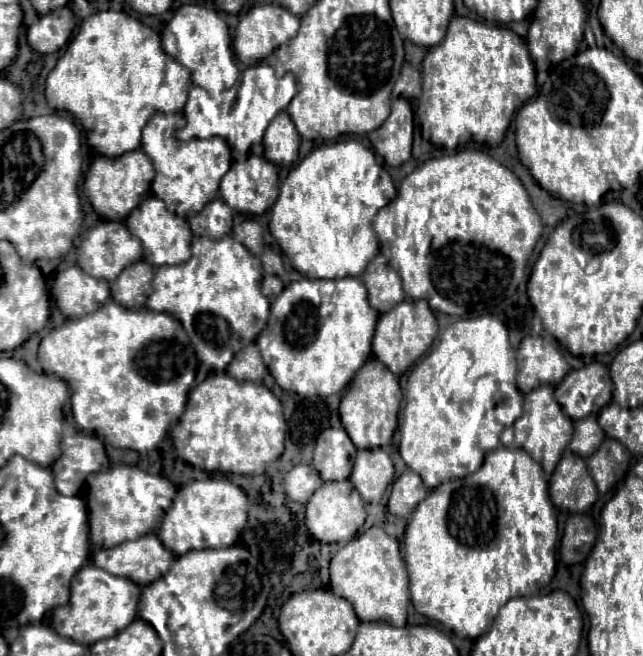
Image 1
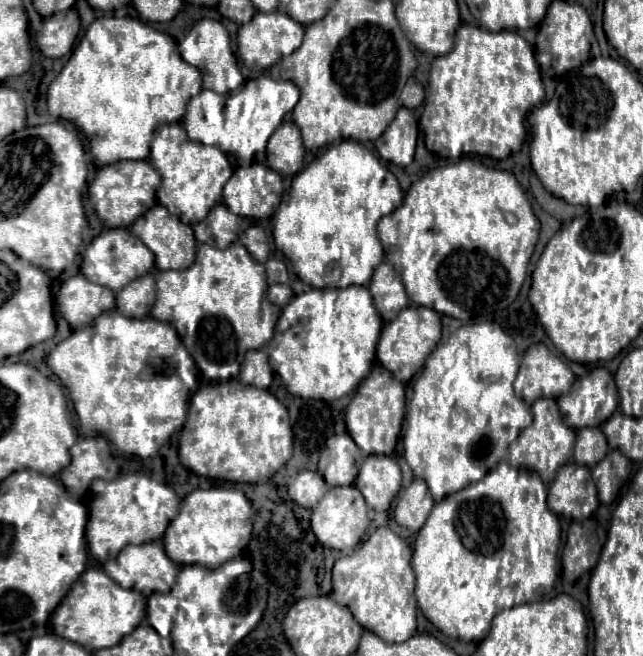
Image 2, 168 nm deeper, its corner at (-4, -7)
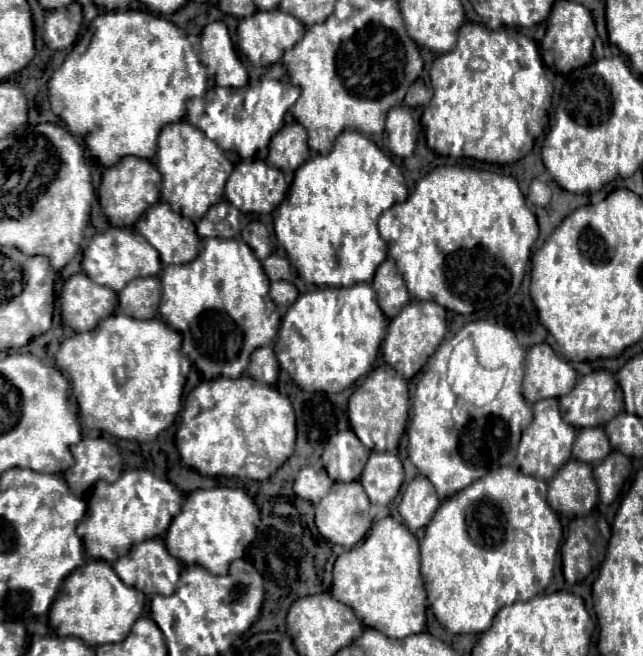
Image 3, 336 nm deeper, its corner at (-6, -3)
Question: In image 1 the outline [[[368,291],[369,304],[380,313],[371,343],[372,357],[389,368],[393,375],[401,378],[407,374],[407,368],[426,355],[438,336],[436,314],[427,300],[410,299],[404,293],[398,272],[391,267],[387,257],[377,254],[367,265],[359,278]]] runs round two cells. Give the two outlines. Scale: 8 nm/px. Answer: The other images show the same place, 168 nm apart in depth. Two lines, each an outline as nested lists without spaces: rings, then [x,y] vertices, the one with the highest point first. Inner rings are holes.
[[[377,254],[369,262],[359,279],[367,288],[369,304],[376,312],[389,312],[407,298],[398,272],[383,254]]]
[[[406,298],[396,304],[391,311],[380,313],[371,343],[372,357],[389,368],[393,375],[401,378],[407,374],[407,368],[426,355],[438,336],[436,314],[427,300]]]

